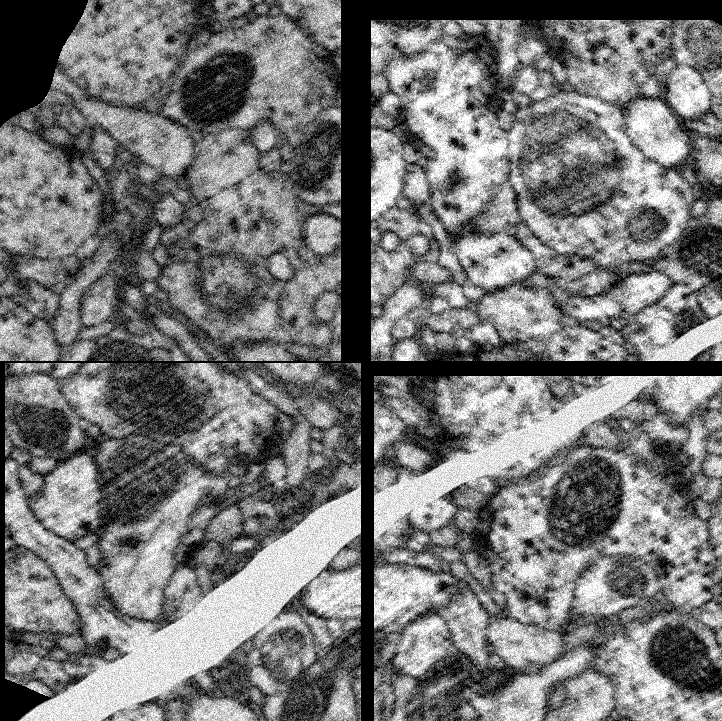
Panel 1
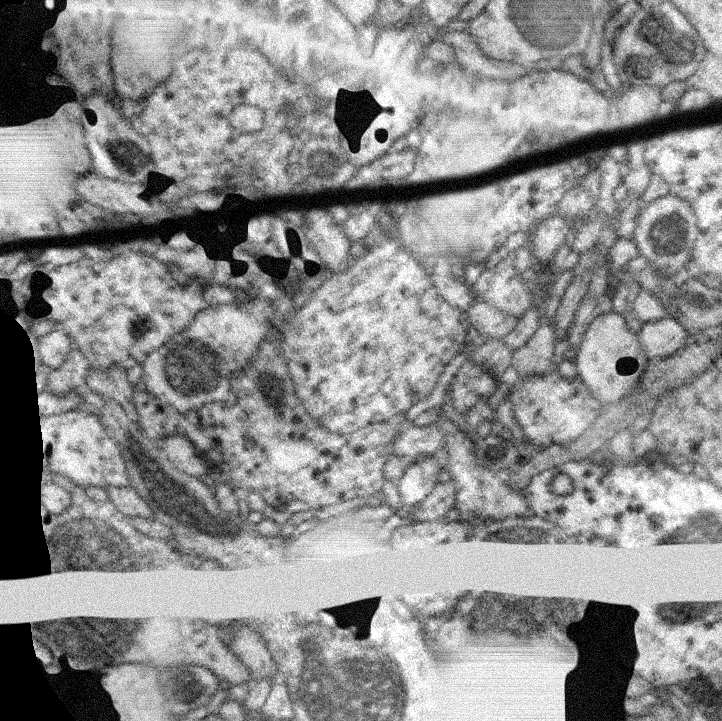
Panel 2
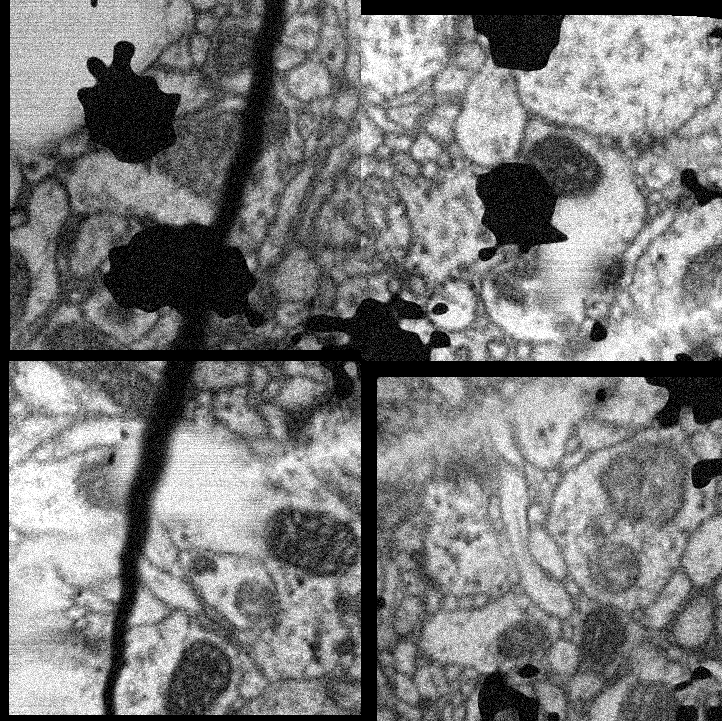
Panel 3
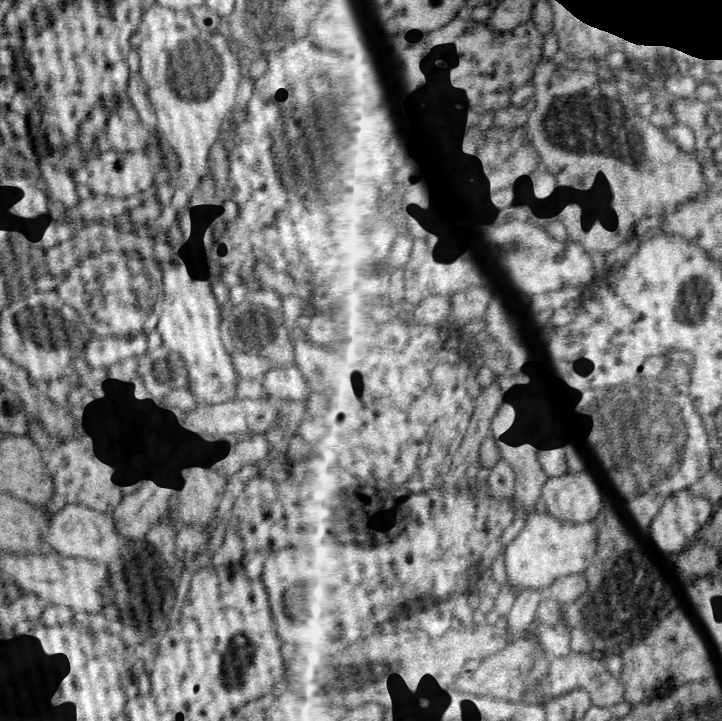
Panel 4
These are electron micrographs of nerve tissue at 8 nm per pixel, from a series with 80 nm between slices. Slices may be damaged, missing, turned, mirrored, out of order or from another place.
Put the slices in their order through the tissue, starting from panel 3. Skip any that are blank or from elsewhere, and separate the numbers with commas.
3, 1, 4, 2

